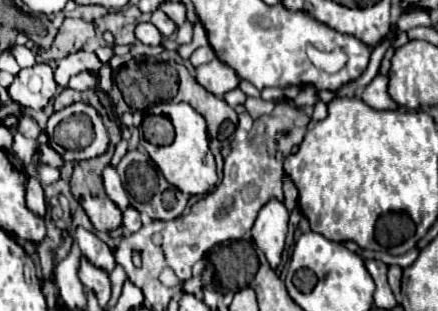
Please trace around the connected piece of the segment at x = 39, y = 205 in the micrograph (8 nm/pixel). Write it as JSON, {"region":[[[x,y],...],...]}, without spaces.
{"region":[[[30,176],[28,178],[28,184],[26,184],[26,206],[38,214],[38,216],[44,216],[46,214],[46,200],[44,200],[44,188],[42,184],[38,182],[38,178]]]}

